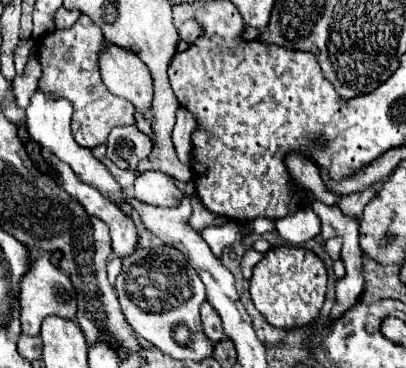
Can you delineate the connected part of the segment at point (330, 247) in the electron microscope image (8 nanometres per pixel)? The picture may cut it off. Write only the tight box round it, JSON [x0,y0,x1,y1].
[322,238,342,259]

